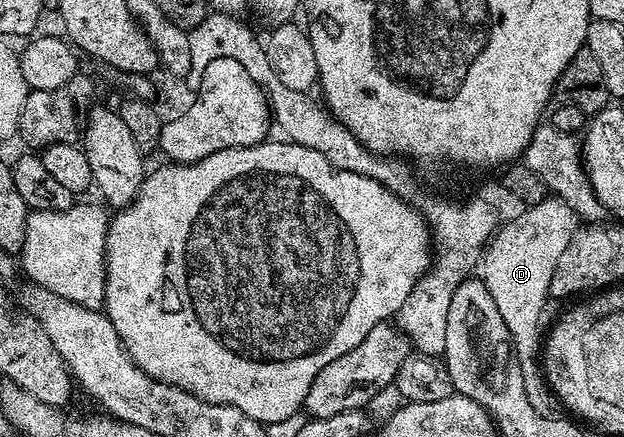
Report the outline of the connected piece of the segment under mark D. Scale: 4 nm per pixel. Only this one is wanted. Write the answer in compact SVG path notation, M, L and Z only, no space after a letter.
M546 196L539 204L526 205L513 217L517 216L510 222L508 219L489 239L489 245L479 259L479 277L485 290L491 292L491 300L495 300L499 316L503 316L503 324L507 324L509 340L514 344L517 363L523 372L523 388L527 392L527 400L531 400L531 408L535 408L535 412L544 418L560 418L562 407L539 361L543 350L541 317L545 314L545 302L550 301L549 289L555 264L559 264L563 248L571 244L571 236L575 236L579 219L558 196Z

